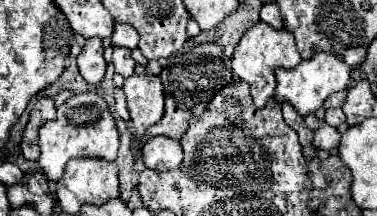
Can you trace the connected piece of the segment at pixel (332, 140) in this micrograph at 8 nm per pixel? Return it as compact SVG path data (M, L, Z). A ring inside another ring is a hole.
M315 114L307 115L304 117L305 124L313 131L313 147L315 149L337 149L339 147L339 131L335 127L331 127L325 123L320 122Z

